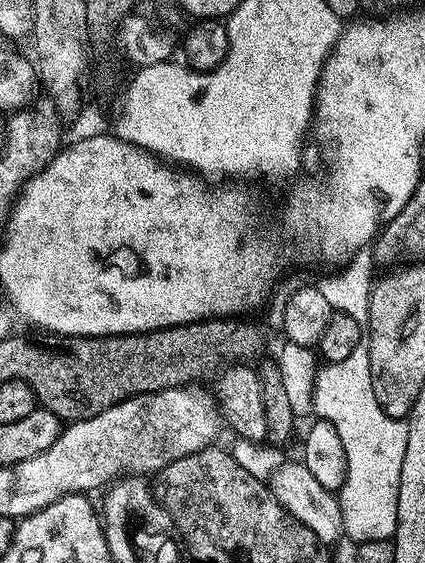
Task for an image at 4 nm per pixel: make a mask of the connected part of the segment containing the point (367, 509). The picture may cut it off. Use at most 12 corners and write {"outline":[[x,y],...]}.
{"outline":[[369,349],[315,373],[314,414],[345,449],[352,544],[397,529],[409,441],[373,393]]}

